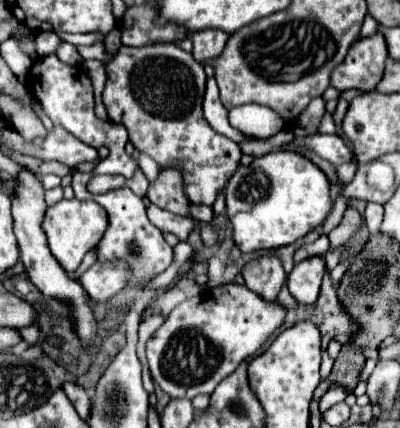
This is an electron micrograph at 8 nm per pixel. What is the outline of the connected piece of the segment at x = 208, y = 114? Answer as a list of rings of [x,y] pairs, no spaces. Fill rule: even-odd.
[[[207,78],[207,92],[205,92],[205,100],[203,100],[203,112],[205,112],[205,118],[211,124],[211,128],[217,130],[219,134],[223,134],[223,136],[227,136],[227,138],[231,138],[235,142],[247,142],[247,140],[251,140],[243,132],[235,130],[229,124],[229,118],[227,118],[229,110],[219,100],[219,90],[217,90],[215,78]]]

